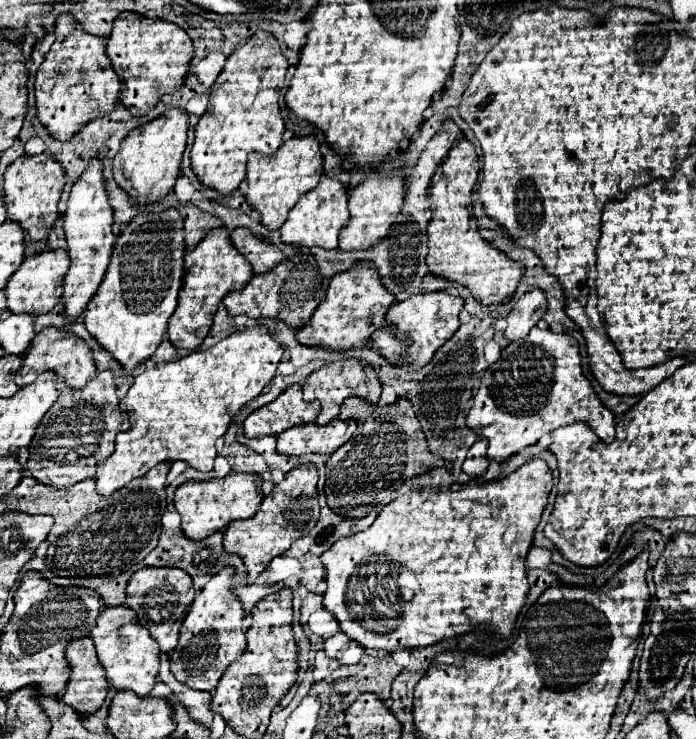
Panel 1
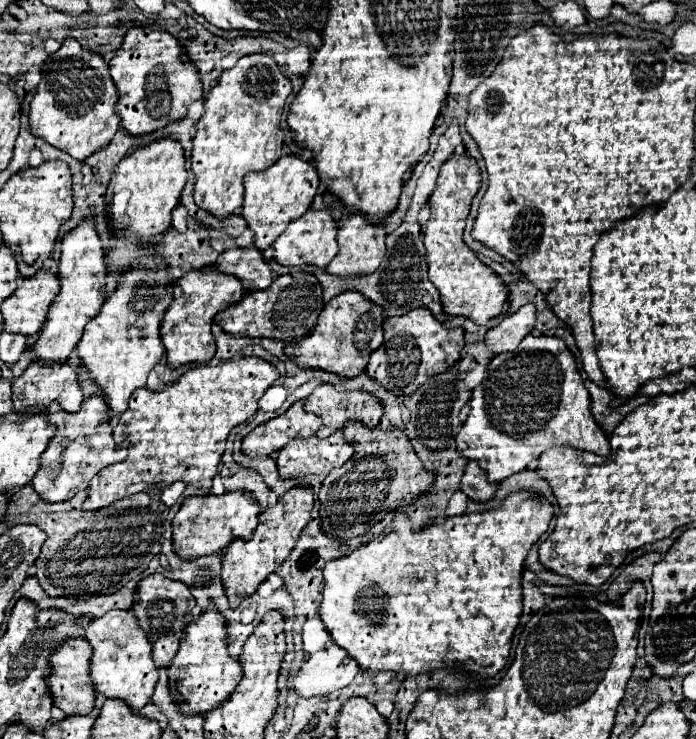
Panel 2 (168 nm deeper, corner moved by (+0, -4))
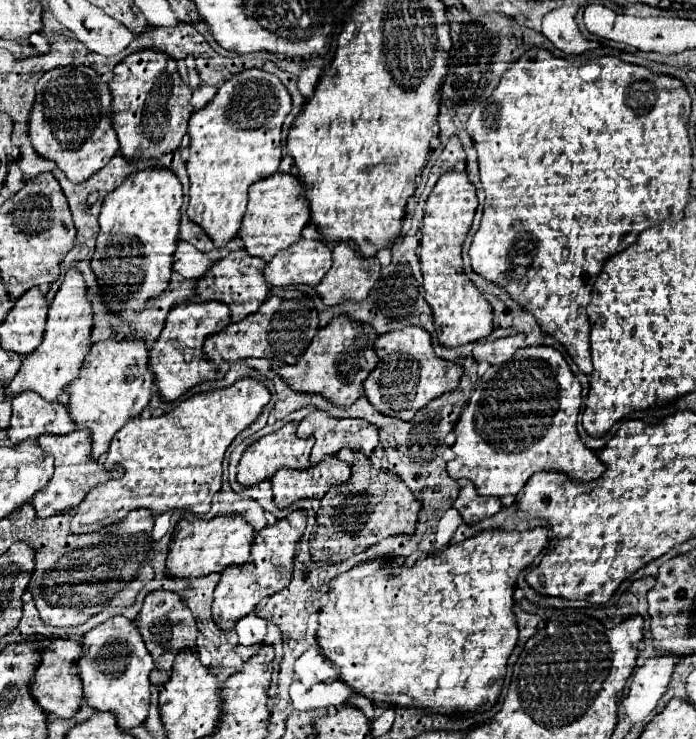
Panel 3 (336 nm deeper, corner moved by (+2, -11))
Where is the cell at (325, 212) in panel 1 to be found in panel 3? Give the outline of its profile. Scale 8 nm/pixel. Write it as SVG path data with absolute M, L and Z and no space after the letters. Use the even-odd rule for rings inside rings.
M298 239L288 249L278 251L264 269L264 279L270 285L318 285L332 267L332 251L324 241Z

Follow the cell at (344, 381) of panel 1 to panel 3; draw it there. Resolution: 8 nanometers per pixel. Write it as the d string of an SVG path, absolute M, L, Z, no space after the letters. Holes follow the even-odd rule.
M314 409L302 419L296 435L312 435L316 439L310 455L310 463L314 465L322 461L324 455L338 453L342 447L370 455L378 445L378 427L372 427L372 423L366 423L364 419L336 419L322 409Z

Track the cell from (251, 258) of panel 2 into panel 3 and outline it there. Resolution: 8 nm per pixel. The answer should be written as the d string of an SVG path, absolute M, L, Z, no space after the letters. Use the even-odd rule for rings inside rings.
M238 249L228 253L224 259L216 261L200 279L196 285L200 301L222 301L230 305L232 311L232 321L240 321L250 313L258 311L258 305L268 297L268 285L264 281L264 271L266 261L248 255L248 251Z

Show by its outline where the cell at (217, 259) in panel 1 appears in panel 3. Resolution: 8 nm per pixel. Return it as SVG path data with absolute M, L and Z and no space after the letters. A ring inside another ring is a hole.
M182 303L182 307L172 307L166 317L166 327L150 349L150 367L156 375L156 387L164 401L178 399L186 389L200 381L220 379L228 371L228 363L210 363L202 351L204 339L212 333L222 331L230 325L230 307L224 303Z

